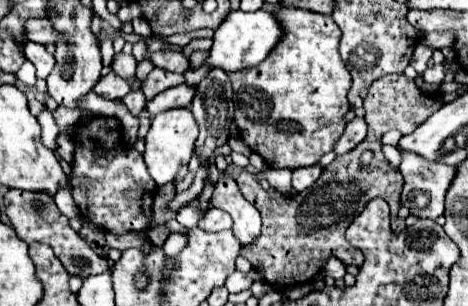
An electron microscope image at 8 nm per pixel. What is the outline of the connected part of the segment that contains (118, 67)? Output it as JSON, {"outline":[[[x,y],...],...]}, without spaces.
{"outline":[[[116,53],[116,55],[114,55],[114,61],[112,61],[112,69],[114,69],[114,73],[118,73],[122,79],[126,79],[134,91],[142,89],[142,81],[136,79],[136,59],[134,59],[132,55]]]}

